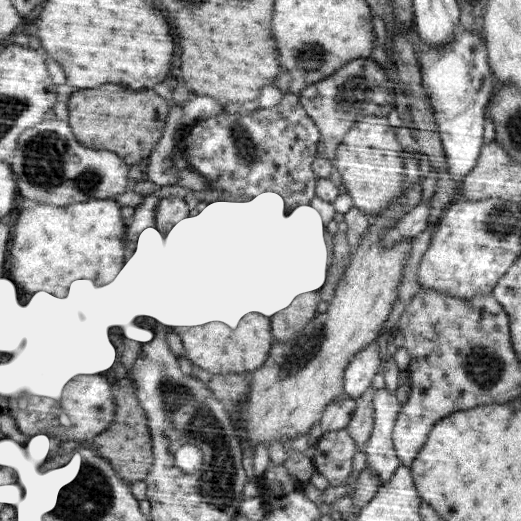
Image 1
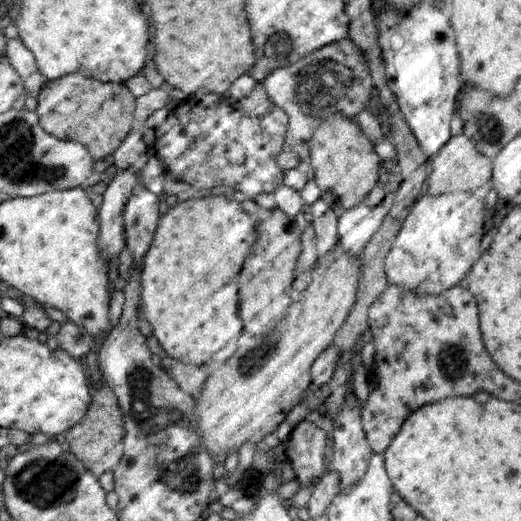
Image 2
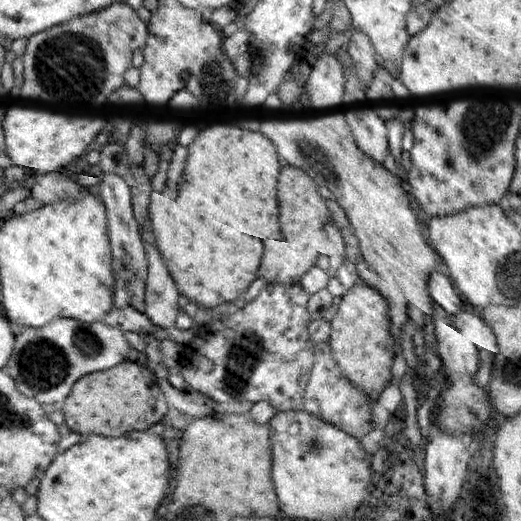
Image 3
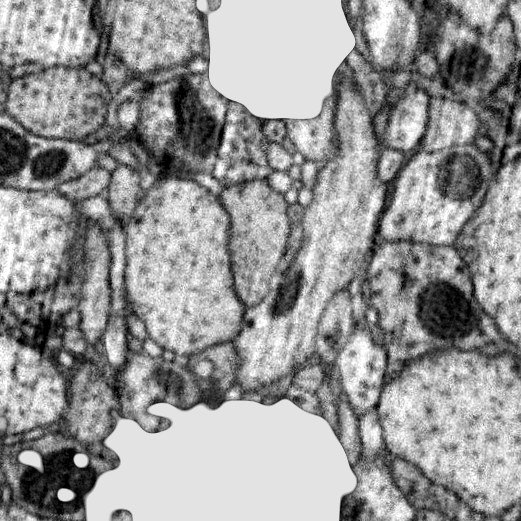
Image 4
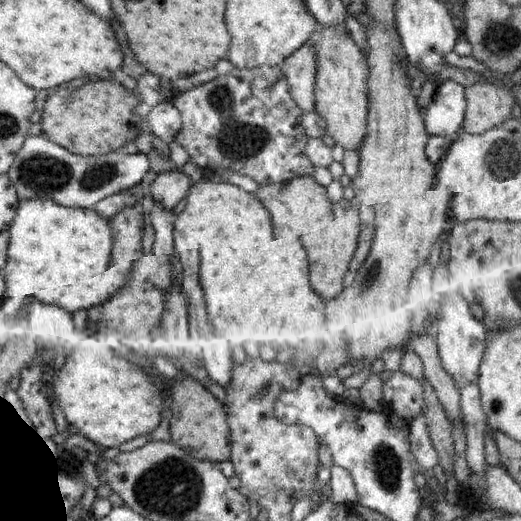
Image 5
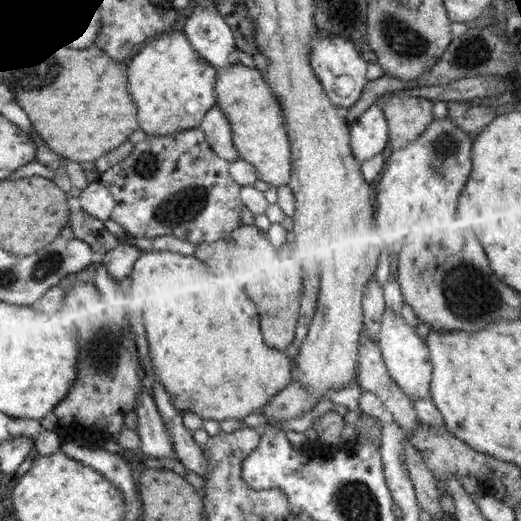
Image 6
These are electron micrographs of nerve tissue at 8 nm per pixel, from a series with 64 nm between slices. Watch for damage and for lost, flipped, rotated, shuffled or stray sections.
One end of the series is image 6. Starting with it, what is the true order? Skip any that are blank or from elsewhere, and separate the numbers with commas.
6, 5, 4, 3, 1, 2

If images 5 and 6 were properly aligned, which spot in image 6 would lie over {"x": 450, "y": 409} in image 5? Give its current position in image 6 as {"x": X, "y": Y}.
{"x": 415, "y": 438}

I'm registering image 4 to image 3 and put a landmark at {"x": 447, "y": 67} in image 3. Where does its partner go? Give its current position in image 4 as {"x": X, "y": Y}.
{"x": 430, "y": 429}

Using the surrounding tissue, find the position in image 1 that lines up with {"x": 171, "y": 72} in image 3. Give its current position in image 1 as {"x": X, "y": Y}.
{"x": 180, "y": 491}

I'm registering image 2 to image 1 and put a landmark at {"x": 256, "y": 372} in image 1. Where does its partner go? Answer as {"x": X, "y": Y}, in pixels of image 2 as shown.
{"x": 226, "y": 360}

